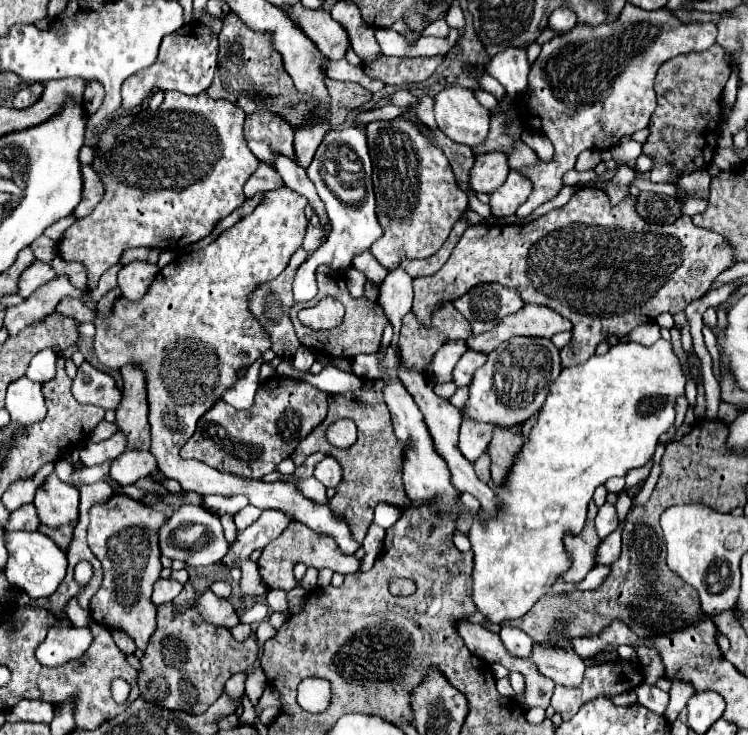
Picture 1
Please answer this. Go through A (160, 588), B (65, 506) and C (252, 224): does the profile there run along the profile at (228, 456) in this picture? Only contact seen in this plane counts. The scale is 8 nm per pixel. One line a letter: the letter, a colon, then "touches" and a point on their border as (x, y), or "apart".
A: apart
B: apart
C: touches (204, 461)

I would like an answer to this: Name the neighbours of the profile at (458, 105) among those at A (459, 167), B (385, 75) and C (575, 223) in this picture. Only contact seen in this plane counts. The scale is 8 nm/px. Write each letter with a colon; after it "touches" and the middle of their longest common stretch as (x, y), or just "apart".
A: touches (453, 140)
B: apart
C: apart

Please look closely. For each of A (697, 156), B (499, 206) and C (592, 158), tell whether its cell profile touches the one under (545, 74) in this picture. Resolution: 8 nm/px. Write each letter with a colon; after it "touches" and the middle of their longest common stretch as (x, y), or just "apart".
A: touches (659, 68)
B: touches (529, 194)
C: touches (583, 151)

